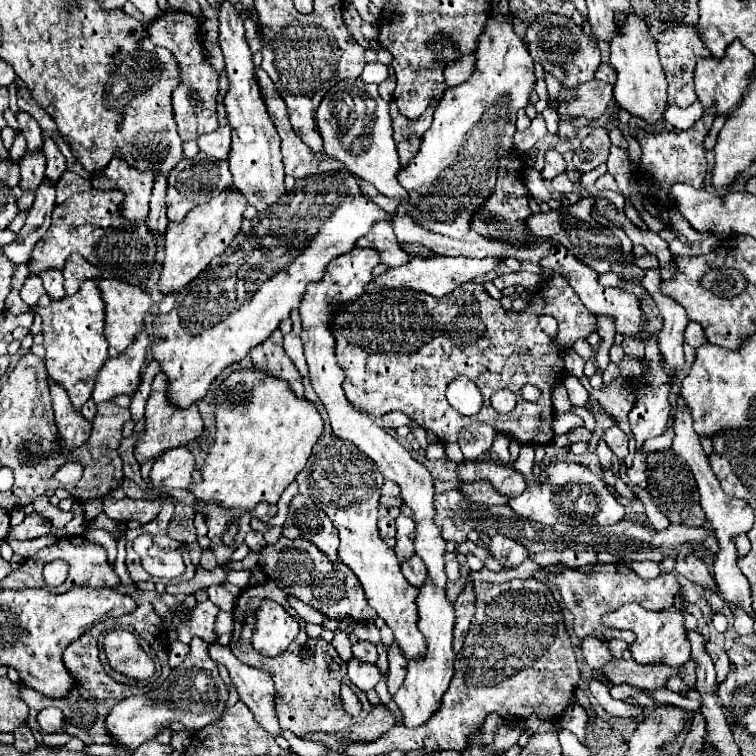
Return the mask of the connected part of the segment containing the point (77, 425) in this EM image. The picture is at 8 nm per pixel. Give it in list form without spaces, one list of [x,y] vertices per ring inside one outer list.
[[[50,383],[50,395],[60,441],[66,445],[66,449],[80,447],[90,437],[92,423],[78,409],[74,409],[64,387],[58,387],[58,383]]]

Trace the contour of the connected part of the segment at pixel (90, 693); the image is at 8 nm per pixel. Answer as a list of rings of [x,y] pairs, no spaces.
[[[94,627],[90,629],[88,633],[84,633],[80,639],[76,639],[74,643],[70,643],[64,651],[64,665],[68,667],[68,671],[76,677],[76,679],[82,679],[82,687],[68,699],[48,699],[44,697],[42,693],[34,691],[34,689],[26,689],[22,693],[22,699],[28,703],[30,707],[30,715],[36,715],[38,711],[42,711],[44,707],[58,707],[64,717],[66,717],[66,727],[68,727],[68,733],[74,733],[76,737],[80,737],[86,745],[90,743],[112,743],[112,737],[108,735],[106,731],[106,715],[110,713],[110,709],[122,701],[124,697],[130,695],[138,695],[138,693],[144,693],[148,691],[148,685],[126,685],[126,683],[116,683],[102,667],[100,663],[100,647],[98,647],[98,635],[102,633],[102,627]]]

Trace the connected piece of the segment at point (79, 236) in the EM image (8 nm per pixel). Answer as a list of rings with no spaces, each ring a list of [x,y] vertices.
[[[90,189],[76,193],[52,211],[52,225],[36,243],[30,257],[30,273],[62,269],[70,253],[80,253],[102,271],[102,279],[118,279],[130,285],[142,285],[158,265],[158,245],[148,225],[122,219],[122,191]]]

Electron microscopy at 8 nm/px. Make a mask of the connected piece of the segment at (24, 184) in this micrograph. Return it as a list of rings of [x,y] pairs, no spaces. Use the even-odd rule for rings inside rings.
[[[26,151],[20,159],[20,187],[22,189],[36,189],[42,179],[44,179],[44,171],[46,171],[46,157],[42,155],[42,151]]]

